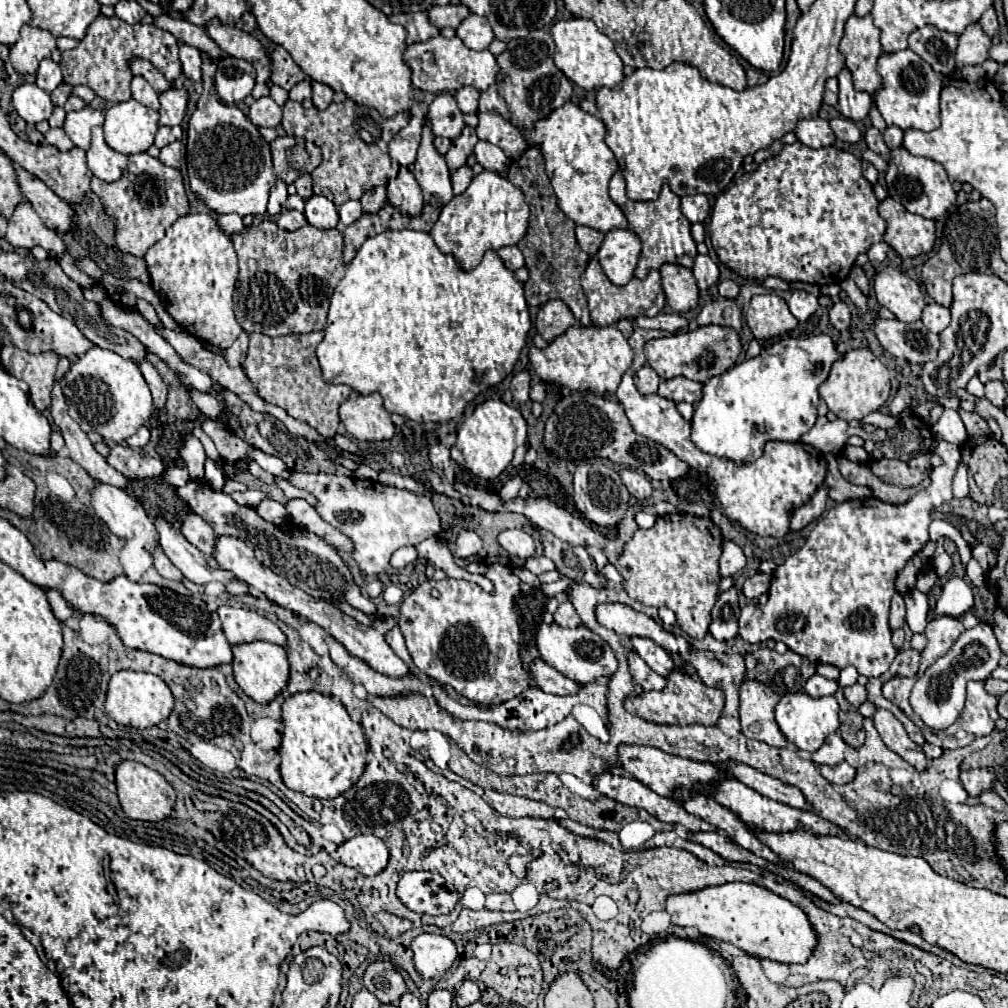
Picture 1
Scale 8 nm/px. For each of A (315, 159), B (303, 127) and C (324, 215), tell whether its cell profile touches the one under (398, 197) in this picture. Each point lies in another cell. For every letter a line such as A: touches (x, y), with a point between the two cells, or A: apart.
A: apart
B: touches (393, 177)
C: apart

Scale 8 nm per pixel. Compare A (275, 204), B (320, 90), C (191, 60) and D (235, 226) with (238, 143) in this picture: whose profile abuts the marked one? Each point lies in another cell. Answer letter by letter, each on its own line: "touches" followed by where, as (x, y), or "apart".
A: touches (268, 195)
B: apart
C: touches (201, 65)
D: touches (229, 213)

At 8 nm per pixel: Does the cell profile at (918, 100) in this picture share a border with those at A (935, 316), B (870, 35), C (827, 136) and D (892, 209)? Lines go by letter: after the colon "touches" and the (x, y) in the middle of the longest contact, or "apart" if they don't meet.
A: apart
B: touches (879, 74)
C: apart
D: apart

